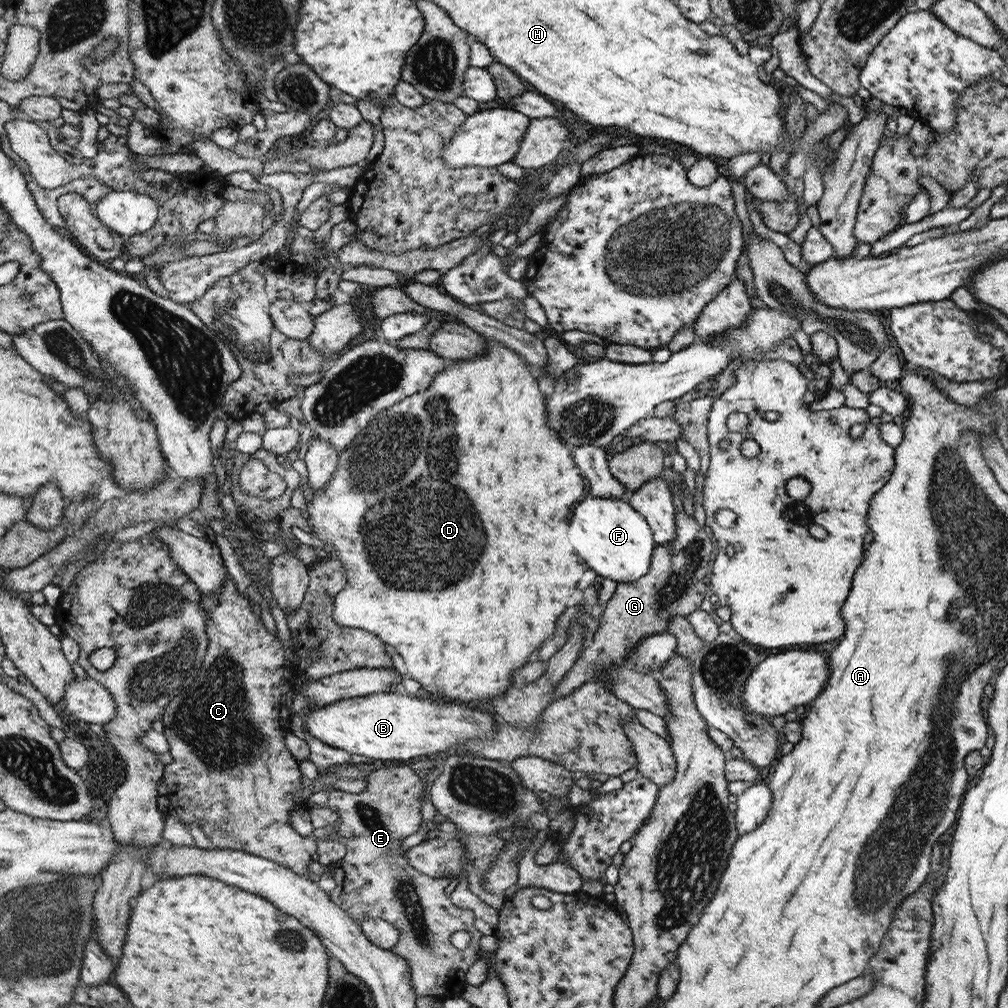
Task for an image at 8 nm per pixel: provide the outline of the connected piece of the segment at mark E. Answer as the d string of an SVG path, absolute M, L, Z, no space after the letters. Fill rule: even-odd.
M390 765L390 767L372 771L366 781L368 787L360 794L332 788L325 801L325 805L330 810L339 814L340 825L349 831L349 835L344 839L347 848L345 857L332 863L328 868L328 872L336 882L335 889L329 892L329 898L342 907L342 910L352 916L357 923L362 923L362 920L368 918L382 919L397 928L400 938L397 946L390 952L398 954L411 966L410 980L419 997L448 998L460 995L460 992L468 986L465 975L482 954L478 943L483 934L474 927L475 912L460 910L446 895L445 890L448 890L448 886L452 884L451 880L432 878L430 875L422 874L422 871L406 860L407 851L402 849L402 840L412 836L423 824L421 807L423 785L420 782L420 776L408 765L397 767ZM458 931L466 931L472 936L470 944L464 951L458 950L450 942L450 936Z

